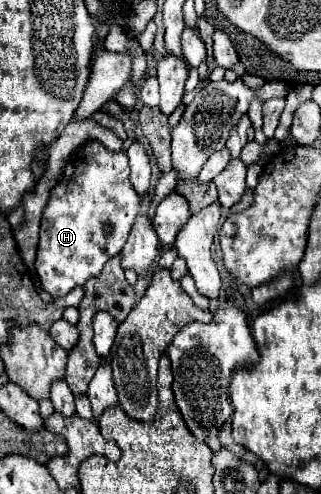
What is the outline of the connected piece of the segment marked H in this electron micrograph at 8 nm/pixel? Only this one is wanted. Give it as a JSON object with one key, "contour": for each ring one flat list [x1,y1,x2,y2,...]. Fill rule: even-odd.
{"contour":[[91,139,75,151,63,169,59,183,51,189,43,209,37,245,35,269,43,289,49,291,53,299,61,299,71,289,83,287,87,279,97,277,103,265,123,249,139,213,137,203,139,195,129,183,127,153,123,149,109,151,101,141],[105,223,113,227,111,235,105,235]]}

